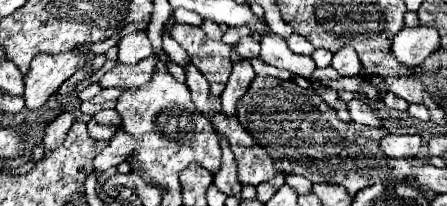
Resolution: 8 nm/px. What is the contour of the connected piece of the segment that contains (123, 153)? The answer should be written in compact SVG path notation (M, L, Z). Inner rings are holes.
M118 128L118 132L110 138L108 146L94 158L94 170L104 172L108 168L118 166L120 162L124 162L130 156L132 150L134 150L132 136L128 136L122 128Z

